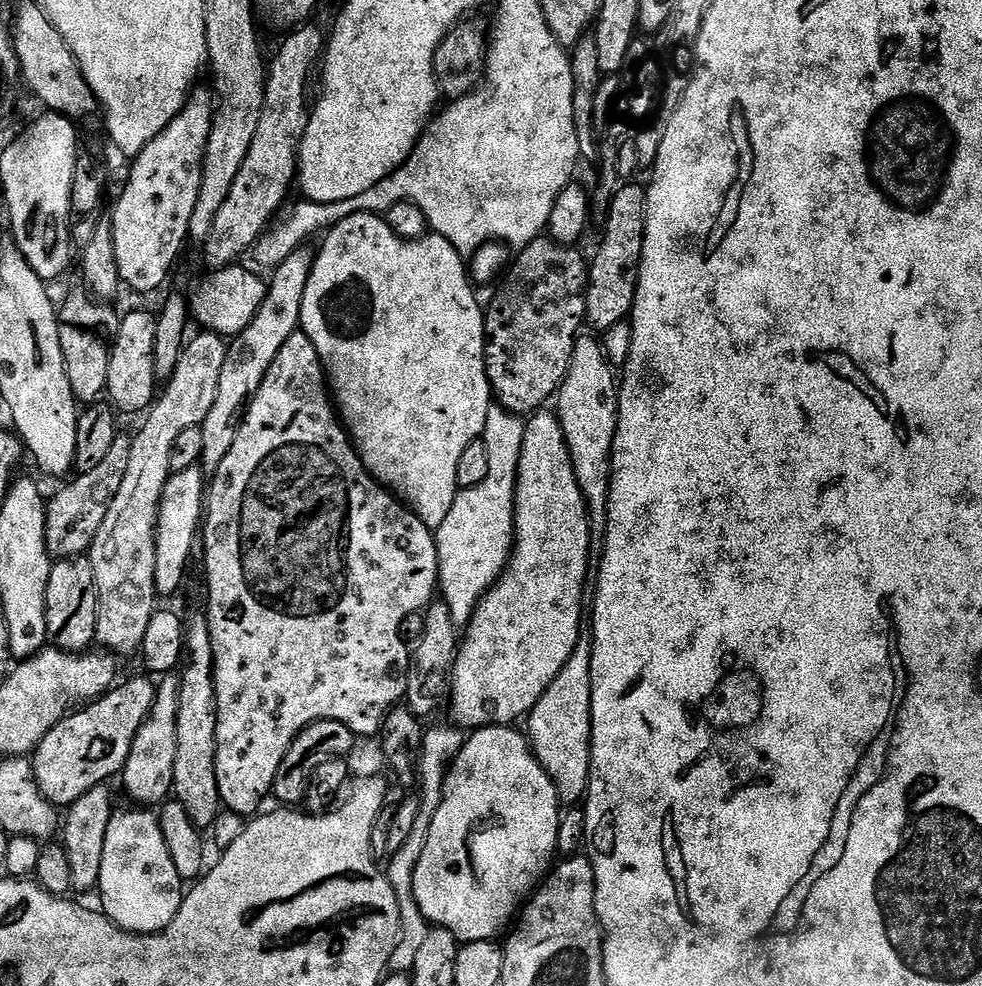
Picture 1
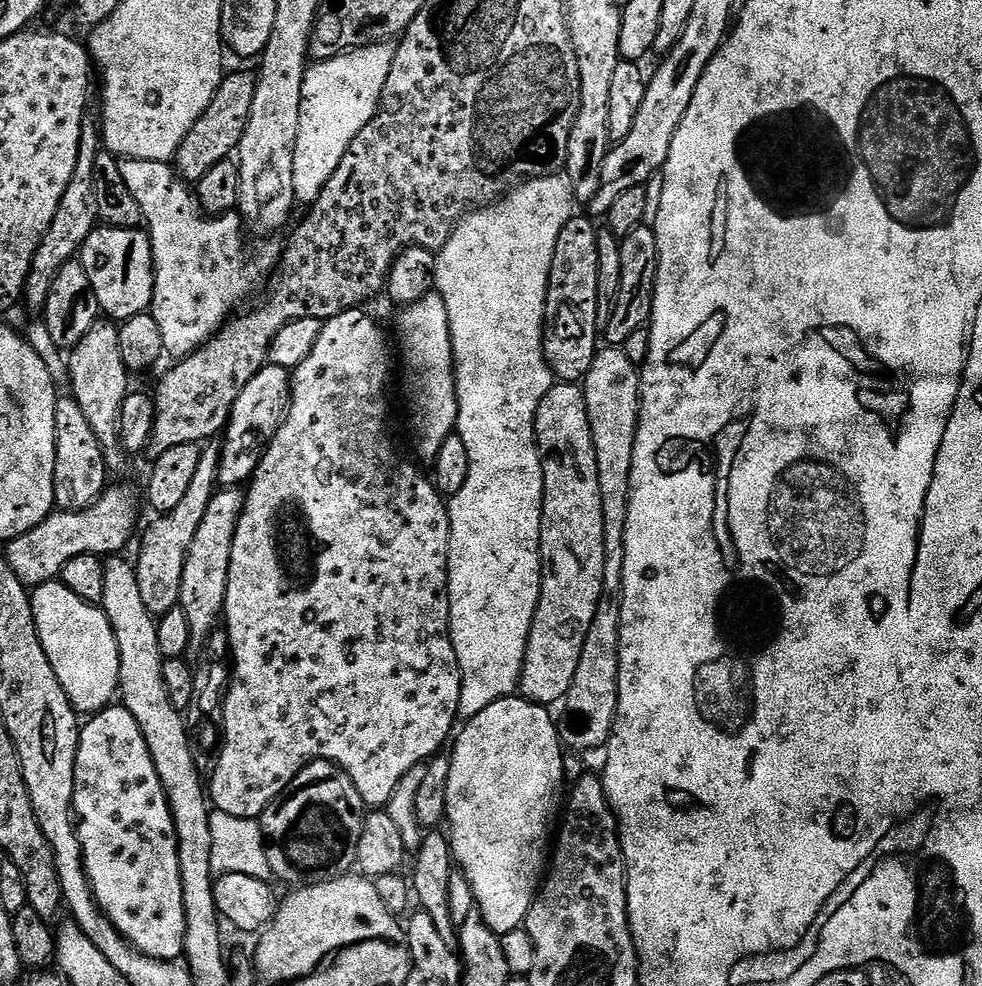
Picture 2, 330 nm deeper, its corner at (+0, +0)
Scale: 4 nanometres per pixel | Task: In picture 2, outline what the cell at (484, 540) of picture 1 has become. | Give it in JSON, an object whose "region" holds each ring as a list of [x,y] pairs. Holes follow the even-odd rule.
{"region":[[[567,174],[543,176],[538,180],[528,180],[519,188],[512,189],[502,200],[477,208],[468,213],[457,224],[452,237],[446,246],[435,253],[436,282],[435,291],[440,293],[445,303],[449,318],[450,342],[452,343],[452,366],[456,370],[456,397],[458,398],[458,416],[456,418],[455,435],[462,438],[466,445],[466,458],[470,458],[470,474],[466,474],[466,486],[458,490],[447,501],[448,517],[450,518],[450,542],[448,543],[448,629],[454,646],[454,654],[460,667],[460,701],[459,719],[467,722],[472,720],[486,706],[494,706],[494,702],[505,700],[508,696],[517,695],[520,687],[520,671],[526,658],[526,646],[530,638],[530,626],[534,622],[534,610],[540,597],[540,531],[542,530],[542,506],[544,505],[544,462],[540,459],[540,448],[536,444],[536,415],[542,398],[552,388],[554,377],[544,357],[544,307],[548,293],[548,275],[554,262],[554,250],[558,246],[558,234],[562,234],[562,226],[574,215],[572,183]]]}

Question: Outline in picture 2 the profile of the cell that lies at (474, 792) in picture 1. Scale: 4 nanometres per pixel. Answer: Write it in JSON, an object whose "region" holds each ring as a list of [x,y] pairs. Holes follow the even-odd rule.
{"region":[[[519,695],[508,696],[494,702],[494,706],[486,706],[482,714],[467,721],[460,737],[459,732],[455,737],[456,745],[455,740],[451,745],[450,782],[446,782],[446,828],[450,833],[452,858],[459,871],[466,874],[470,890],[474,890],[480,916],[497,934],[521,927],[527,918],[546,872],[554,825],[562,812],[566,752],[560,742],[559,727],[548,712],[551,711],[543,704],[534,704]]]}

